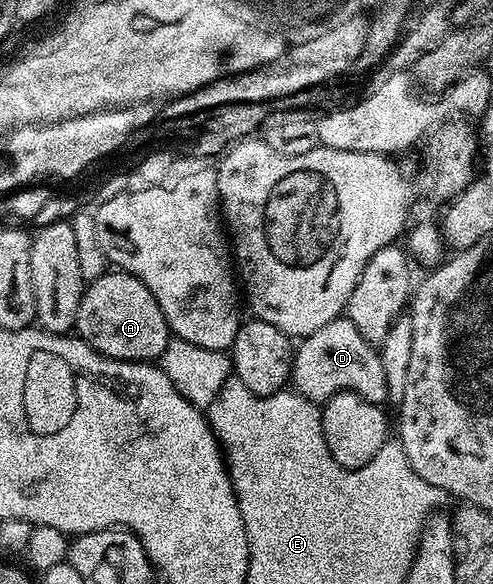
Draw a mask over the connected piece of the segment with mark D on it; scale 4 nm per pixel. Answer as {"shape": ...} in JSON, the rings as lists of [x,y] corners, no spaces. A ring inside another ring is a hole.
{"shape":[[[333,319],[328,325],[305,336],[299,343],[302,344],[299,347],[297,344],[292,355],[292,387],[307,401],[322,405],[342,391],[350,391],[367,399],[369,403],[380,405],[387,400],[388,390],[381,354],[366,343],[364,337],[360,337],[356,325],[352,325],[350,319]]]}

